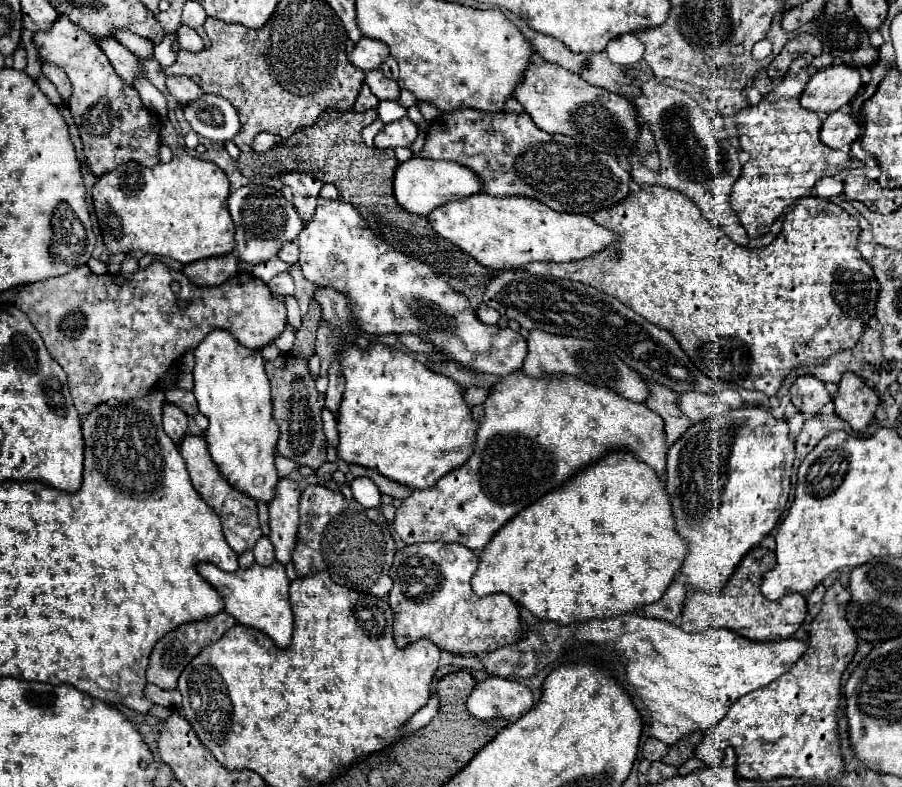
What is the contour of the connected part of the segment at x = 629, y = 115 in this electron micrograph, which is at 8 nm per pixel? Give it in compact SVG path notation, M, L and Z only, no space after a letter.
M530 62L512 96L532 116L534 124L546 132L578 138L582 144L614 158L626 156L636 148L640 128L634 106L618 94L590 86L578 74L572 74L554 62Z

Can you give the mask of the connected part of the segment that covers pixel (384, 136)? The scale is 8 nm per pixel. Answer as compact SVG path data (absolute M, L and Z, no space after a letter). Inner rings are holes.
M404 116L400 120L388 122L384 124L384 128L374 136L374 146L376 148L398 148L398 146L406 146L410 148L410 144L416 140L416 124Z

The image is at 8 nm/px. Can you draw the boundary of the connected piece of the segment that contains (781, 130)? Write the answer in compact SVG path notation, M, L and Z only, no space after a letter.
M804 56L792 60L786 76L764 96L756 106L748 106L734 114L740 148L750 154L740 178L730 194L730 208L740 216L742 226L750 238L762 236L770 230L772 222L798 198L806 196L822 176L832 176L844 168L862 166L856 158L842 150L834 150L820 142L820 116L798 104L802 88L810 80L808 62Z

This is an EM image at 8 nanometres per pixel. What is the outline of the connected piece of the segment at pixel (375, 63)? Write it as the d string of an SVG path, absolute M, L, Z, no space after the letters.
M362 38L352 54L350 54L350 62L364 70L364 72L370 72L370 70L376 70L380 68L380 64L390 56L390 50L386 48L384 42L378 42L378 40L372 40L372 38Z

